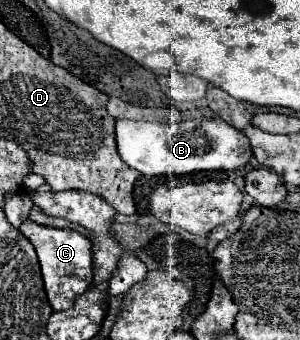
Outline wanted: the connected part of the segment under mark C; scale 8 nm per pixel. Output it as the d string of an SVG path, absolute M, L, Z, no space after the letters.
M26 219L24 225L20 227L22 233L30 239L30 243L34 245L38 259L40 259L40 267L42 267L42 277L44 277L44 287L48 293L48 301L52 305L54 311L62 311L62 309L70 309L76 295L86 291L92 283L92 255L90 255L90 241L74 231L74 229L58 229L58 227L46 227L46 225L38 225L32 219Z

